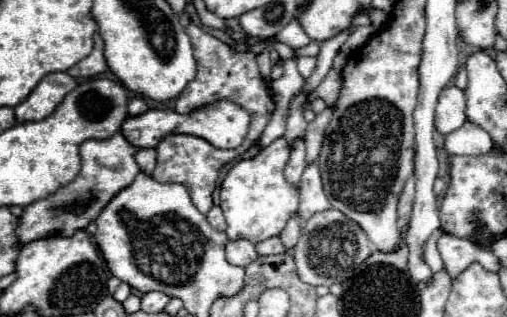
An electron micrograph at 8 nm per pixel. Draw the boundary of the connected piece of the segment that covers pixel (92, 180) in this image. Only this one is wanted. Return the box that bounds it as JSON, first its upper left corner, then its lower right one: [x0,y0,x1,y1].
[16,131,140,245]

